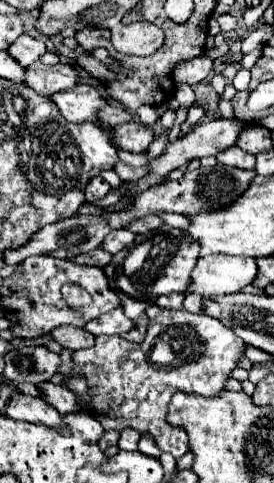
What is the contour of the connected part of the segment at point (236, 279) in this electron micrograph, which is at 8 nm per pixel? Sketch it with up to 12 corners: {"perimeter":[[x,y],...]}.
{"perimeter":[[198,259],[188,291],[238,293],[256,279],[256,259]]}

